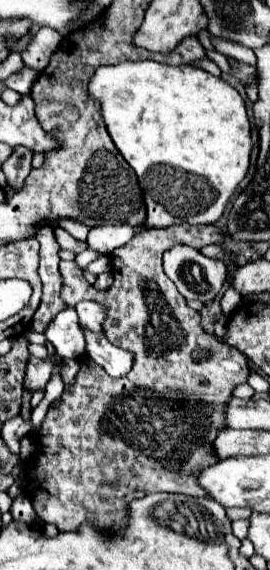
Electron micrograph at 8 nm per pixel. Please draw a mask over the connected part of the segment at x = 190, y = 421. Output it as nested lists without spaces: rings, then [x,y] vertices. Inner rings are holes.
[[[170,225],[164,229],[146,229],[134,235],[126,245],[110,255],[114,283],[106,291],[96,291],[84,277],[74,261],[60,261],[60,273],[64,279],[62,299],[74,307],[82,299],[96,301],[106,307],[106,319],[102,323],[106,339],[122,349],[134,353],[134,367],[128,377],[114,379],[96,363],[80,363],[80,371],[72,385],[64,387],[58,403],[50,403],[42,421],[36,455],[32,457],[34,481],[38,487],[26,491],[32,499],[34,511],[48,523],[54,523],[60,531],[74,531],[80,523],[92,521],[102,529],[118,529],[126,521],[126,505],[132,499],[146,497],[150,493],[184,493],[190,497],[208,497],[198,487],[198,475],[202,469],[214,465],[214,439],[228,427],[224,421],[224,409],[232,397],[234,387],[246,383],[252,369],[248,357],[230,345],[222,345],[214,335],[202,331],[200,315],[190,309],[172,289],[172,281],[164,277],[162,253],[174,245],[204,247],[220,243],[224,235],[214,225]],[[204,347],[210,351],[210,359],[202,363],[192,361],[192,351]]]

